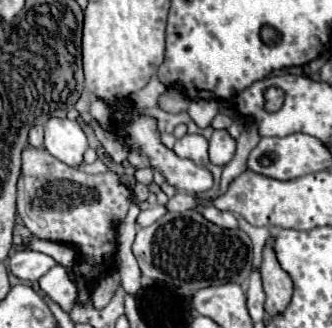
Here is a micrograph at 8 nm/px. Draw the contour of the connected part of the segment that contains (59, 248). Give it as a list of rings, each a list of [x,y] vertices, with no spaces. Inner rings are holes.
[[[17,223],[17,235],[23,239],[23,243],[35,251],[43,251],[47,255],[51,255],[53,259],[57,259],[59,263],[63,263],[67,269],[71,269],[75,265],[75,249],[73,245],[69,243],[53,243],[53,241],[41,241],[41,239],[35,239],[21,223]]]

